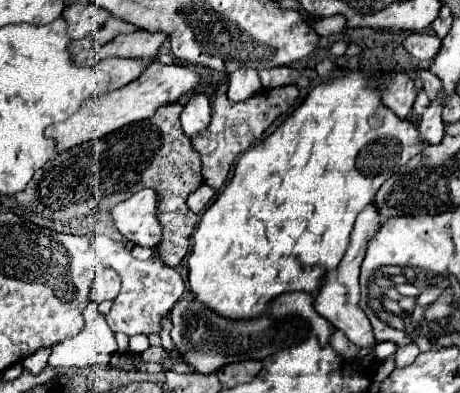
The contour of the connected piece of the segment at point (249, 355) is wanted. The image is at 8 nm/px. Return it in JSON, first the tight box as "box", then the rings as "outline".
{"box":[170,292,334,374],"outline":[[[286,292],[274,298],[266,312],[258,318],[228,320],[196,300],[192,294],[186,294],[170,310],[170,336],[174,342],[174,352],[192,368],[192,372],[214,374],[228,364],[264,360],[268,354],[274,354],[274,350],[282,350],[306,340],[312,336],[312,332],[324,346],[330,342],[334,326],[330,326],[330,322],[326,322],[326,318],[314,310],[312,300],[314,296],[308,292]]]}

